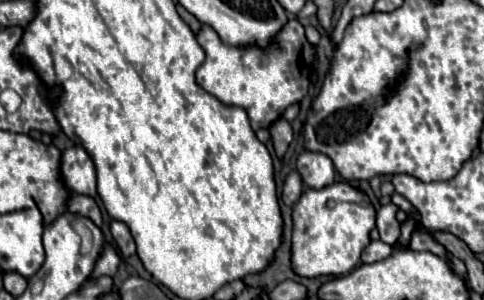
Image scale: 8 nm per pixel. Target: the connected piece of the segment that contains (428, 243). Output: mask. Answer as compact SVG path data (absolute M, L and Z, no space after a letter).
M416 230L416 232L412 234L410 250L430 250L430 252L434 252L434 254L446 258L446 250L444 250L444 246L438 244L432 236L428 236L426 232L420 232L420 230Z

